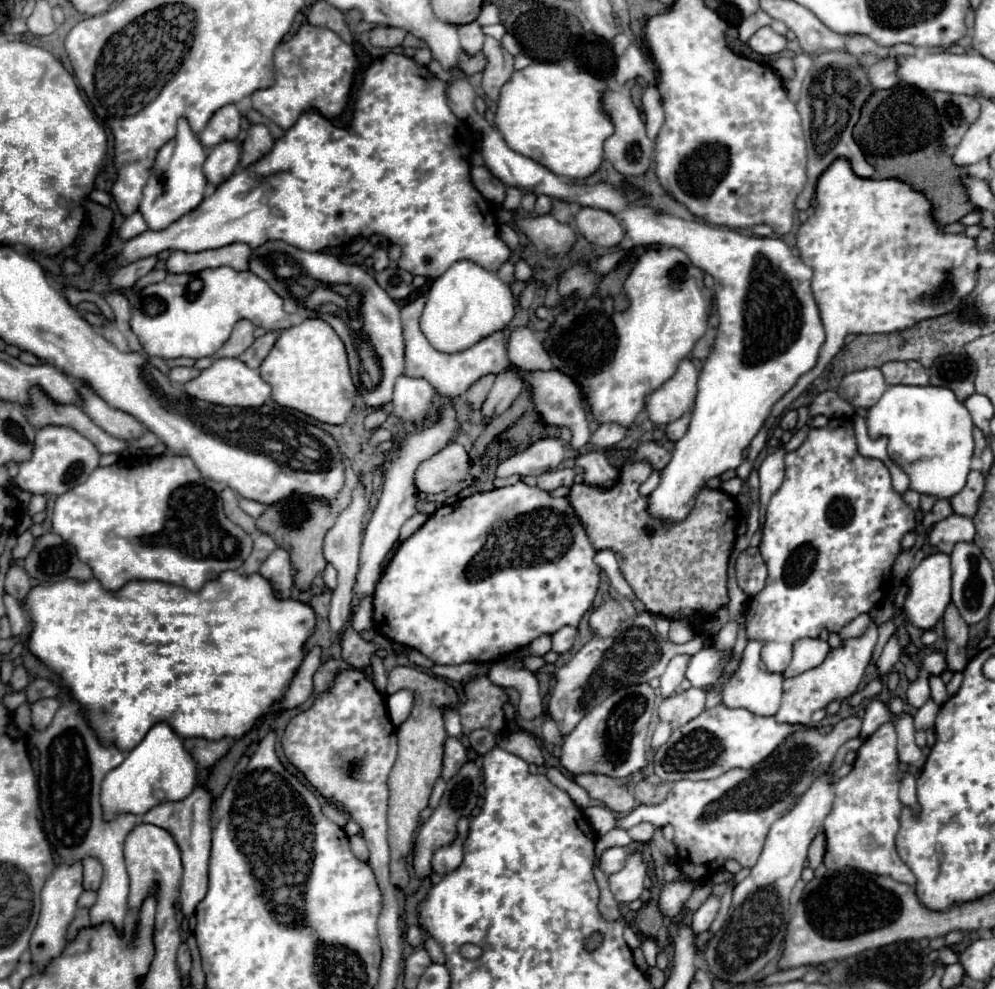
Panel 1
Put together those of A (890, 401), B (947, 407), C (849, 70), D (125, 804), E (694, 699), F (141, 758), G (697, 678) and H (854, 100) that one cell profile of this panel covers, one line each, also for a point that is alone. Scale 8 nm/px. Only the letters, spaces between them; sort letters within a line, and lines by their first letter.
A B
C H
D F
E
G

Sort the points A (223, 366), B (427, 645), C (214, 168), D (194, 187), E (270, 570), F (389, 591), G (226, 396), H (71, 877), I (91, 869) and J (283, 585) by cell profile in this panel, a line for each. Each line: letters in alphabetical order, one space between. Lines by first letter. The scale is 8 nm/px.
A G
B F
C
D
E J
H
I

